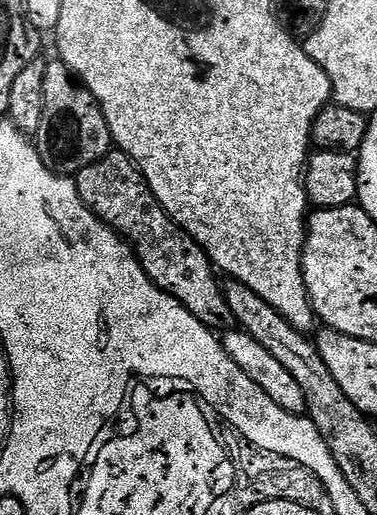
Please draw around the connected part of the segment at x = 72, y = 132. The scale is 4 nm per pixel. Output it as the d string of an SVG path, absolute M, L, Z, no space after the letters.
M61 59L52 60L45 71L45 115L41 115L37 148L45 167L64 175L79 173L113 149L109 123L99 101Z

